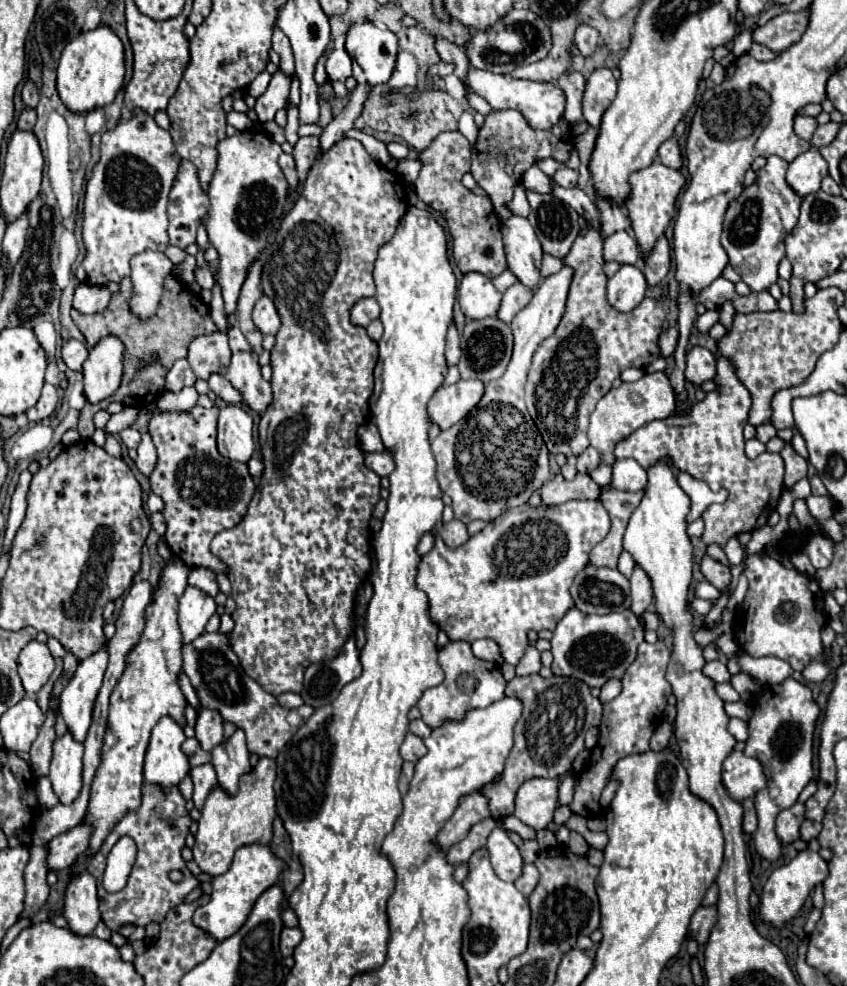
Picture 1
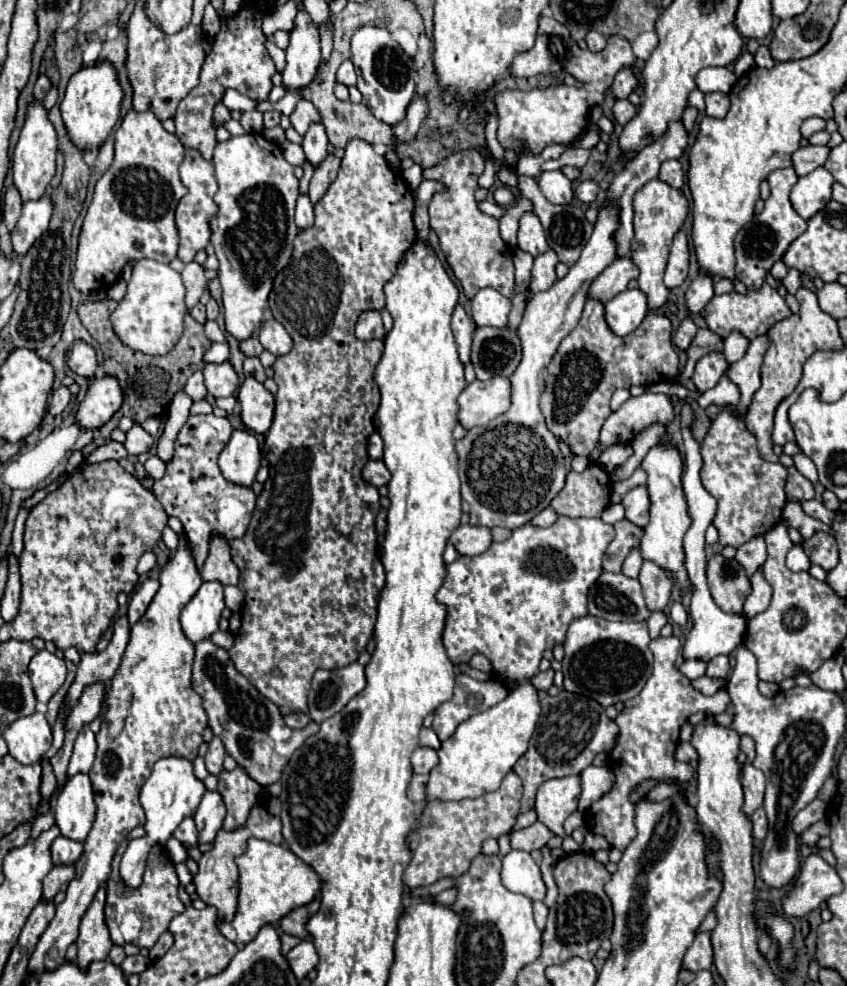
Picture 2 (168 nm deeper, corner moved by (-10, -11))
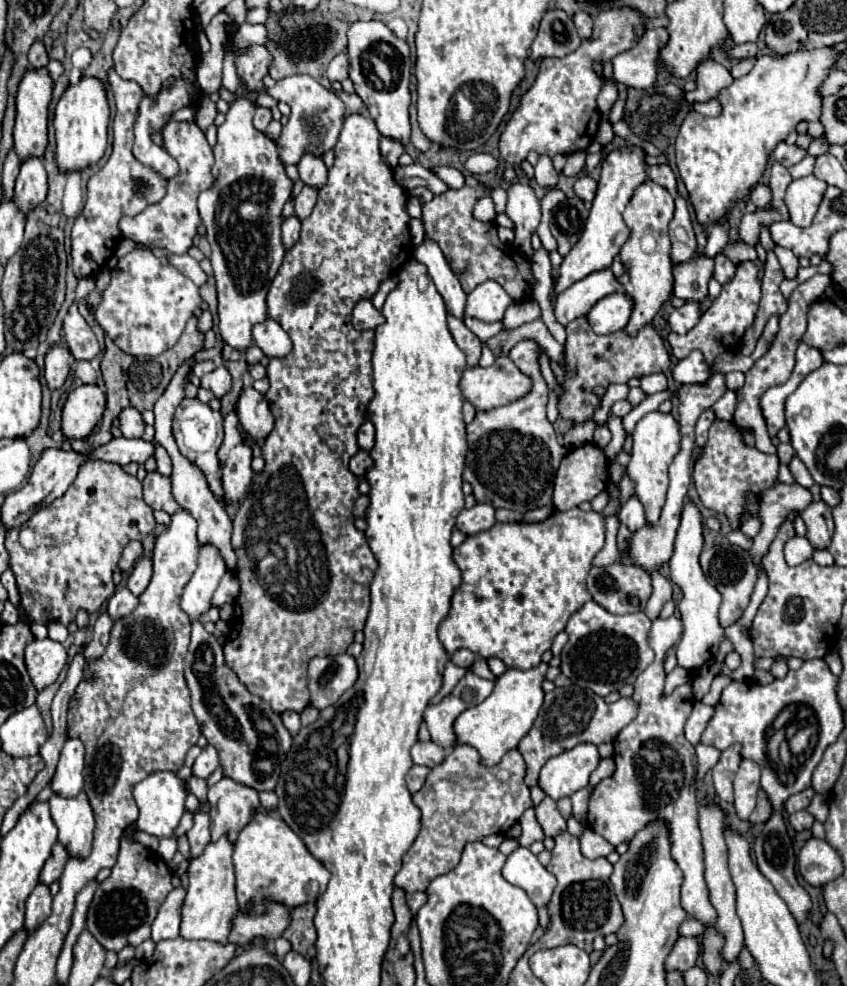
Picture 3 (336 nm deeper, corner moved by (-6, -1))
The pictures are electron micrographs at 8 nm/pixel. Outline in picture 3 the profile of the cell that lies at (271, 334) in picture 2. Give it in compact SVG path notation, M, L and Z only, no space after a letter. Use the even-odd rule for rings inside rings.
M266 318L262 324L256 324L252 330L254 342L268 358L282 358L292 350L292 340L282 330L278 322L272 318Z

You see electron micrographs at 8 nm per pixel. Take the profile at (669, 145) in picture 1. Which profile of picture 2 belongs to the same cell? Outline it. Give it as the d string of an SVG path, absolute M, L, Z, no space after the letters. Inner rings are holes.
M666 160L660 166L660 180L668 182L674 188L682 188L684 186L684 172L682 172L682 164L678 160Z

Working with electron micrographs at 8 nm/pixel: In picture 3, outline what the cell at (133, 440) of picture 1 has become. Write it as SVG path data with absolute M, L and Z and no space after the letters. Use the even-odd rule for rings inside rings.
M124 408L118 416L124 438L140 438L144 432L144 420L136 408Z

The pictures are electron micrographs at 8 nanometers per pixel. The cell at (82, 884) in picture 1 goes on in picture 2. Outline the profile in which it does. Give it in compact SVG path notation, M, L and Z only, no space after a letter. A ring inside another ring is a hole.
M100 886L80 922L80 934L76 940L80 968L86 968L94 960L106 960L112 948L112 940L104 922L104 902L106 902L106 888Z

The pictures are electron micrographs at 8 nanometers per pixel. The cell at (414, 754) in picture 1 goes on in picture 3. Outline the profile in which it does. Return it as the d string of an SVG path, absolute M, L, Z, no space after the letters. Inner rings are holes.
M416 742L412 746L412 760L414 764L434 768L446 758L446 750L434 742Z

